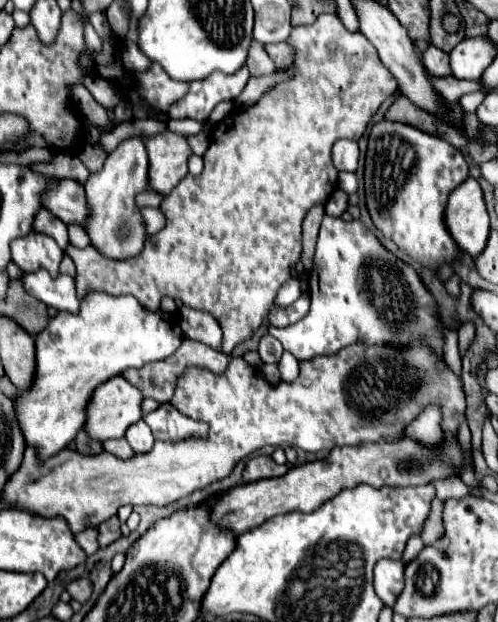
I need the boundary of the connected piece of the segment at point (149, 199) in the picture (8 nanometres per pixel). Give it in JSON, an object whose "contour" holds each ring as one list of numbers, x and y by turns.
{"contour":[[149,190,149,192,145,192,145,194,139,194,137,196,137,204,143,208,143,206,159,206,161,204,161,200,163,200,163,196,159,194,159,192,155,192,155,190]]}

